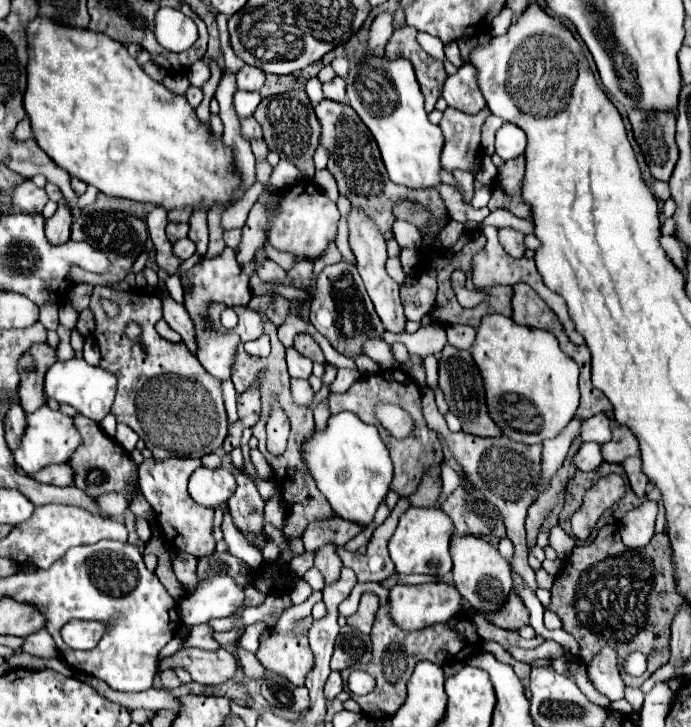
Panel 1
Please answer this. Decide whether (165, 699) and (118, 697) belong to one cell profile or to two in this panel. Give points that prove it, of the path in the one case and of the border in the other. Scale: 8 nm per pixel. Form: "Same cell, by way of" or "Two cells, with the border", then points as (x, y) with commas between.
Same cell, by way of (142, 699)

